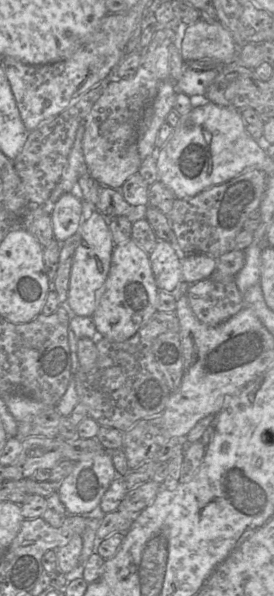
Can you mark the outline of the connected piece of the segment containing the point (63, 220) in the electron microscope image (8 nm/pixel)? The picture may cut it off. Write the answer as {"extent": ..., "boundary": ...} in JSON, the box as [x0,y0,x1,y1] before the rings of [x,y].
{"extent":[50,192,83,243],"boundary":[[[72,192],[50,206],[54,239],[59,243],[76,238],[82,223],[83,200]]]}

